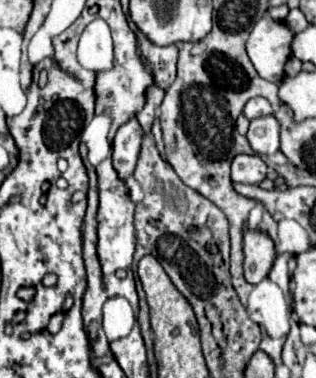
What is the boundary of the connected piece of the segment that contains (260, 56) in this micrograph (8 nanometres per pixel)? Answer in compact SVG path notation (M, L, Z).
M264 16L254 24L246 50L256 72L264 80L278 84L284 78L284 64L290 58L292 38L292 30L270 16Z

